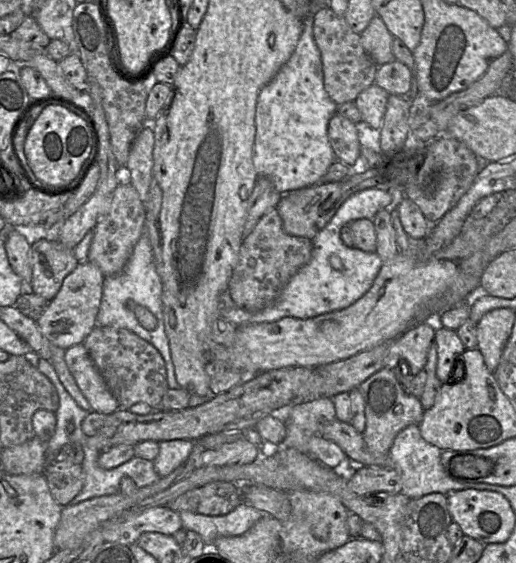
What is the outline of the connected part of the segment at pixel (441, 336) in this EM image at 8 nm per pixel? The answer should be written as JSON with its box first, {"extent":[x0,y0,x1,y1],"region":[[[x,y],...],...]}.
{"extent":[434,325,466,383],"region":[[[436,325],[434,343],[437,347],[437,366],[436,376],[442,383],[457,383],[455,380],[450,379],[451,369],[453,371],[451,377],[454,375],[454,371],[457,369],[456,365],[461,361],[461,354],[466,349],[458,337],[455,330],[445,328],[441,325]]]}

